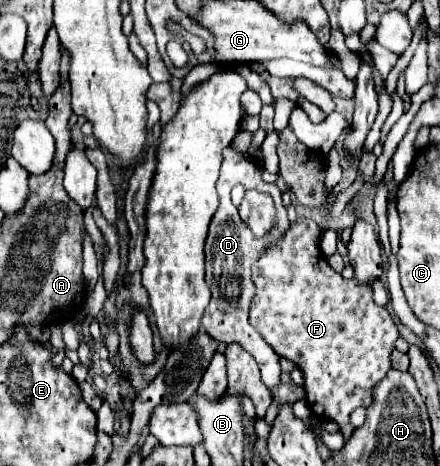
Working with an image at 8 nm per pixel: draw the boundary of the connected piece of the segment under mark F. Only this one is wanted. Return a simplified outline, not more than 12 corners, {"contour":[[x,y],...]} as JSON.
{"contour":[[299,217],[251,273],[249,321],[311,413],[373,403],[399,333]]}

